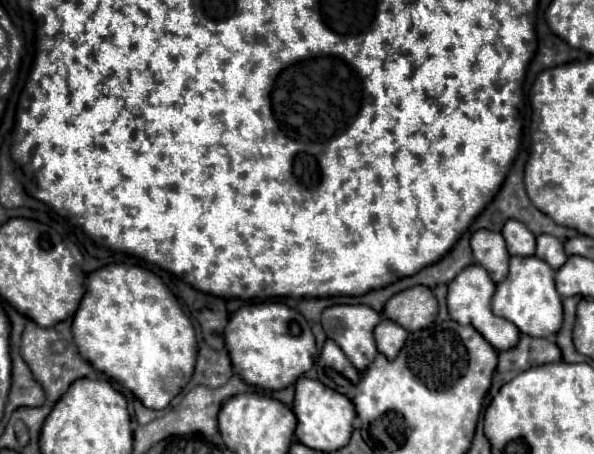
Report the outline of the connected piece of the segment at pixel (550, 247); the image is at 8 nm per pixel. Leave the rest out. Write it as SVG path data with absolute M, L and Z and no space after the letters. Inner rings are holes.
M551 234L537 236L537 254L535 256L539 260L545 260L553 270L559 270L559 266L563 266L563 262L567 262L563 244Z

